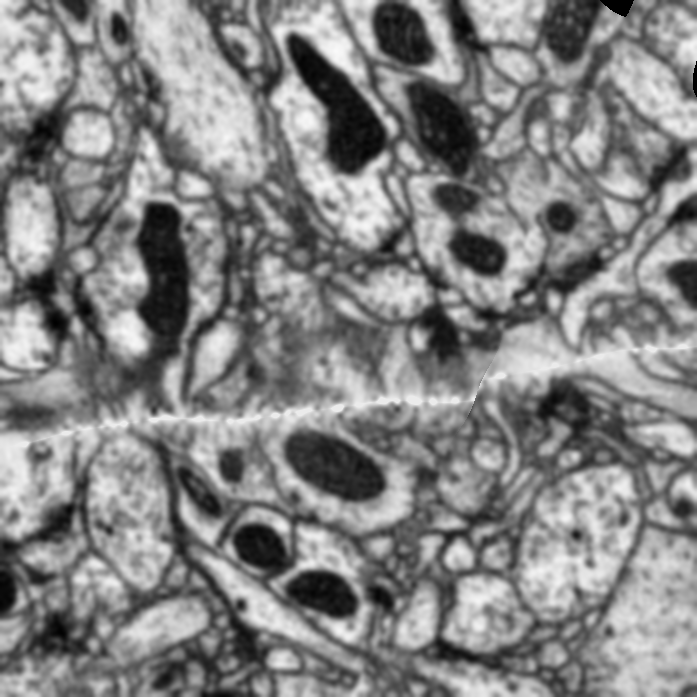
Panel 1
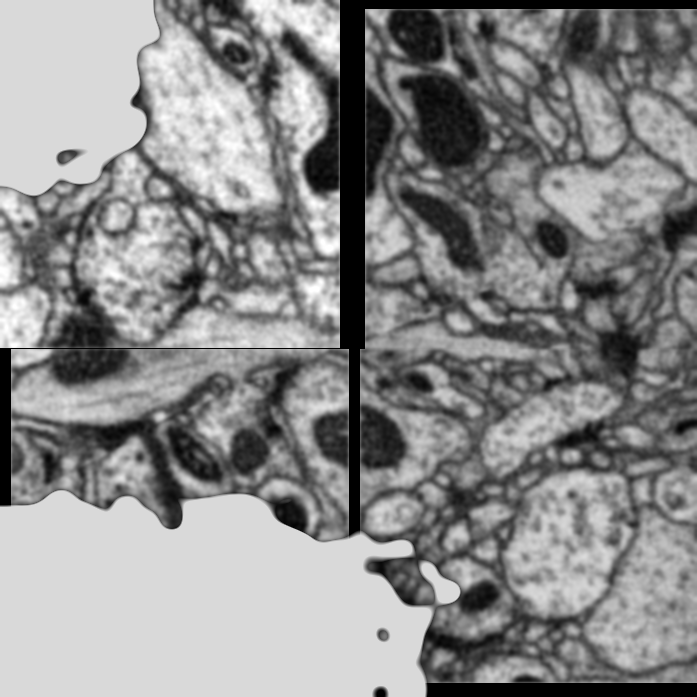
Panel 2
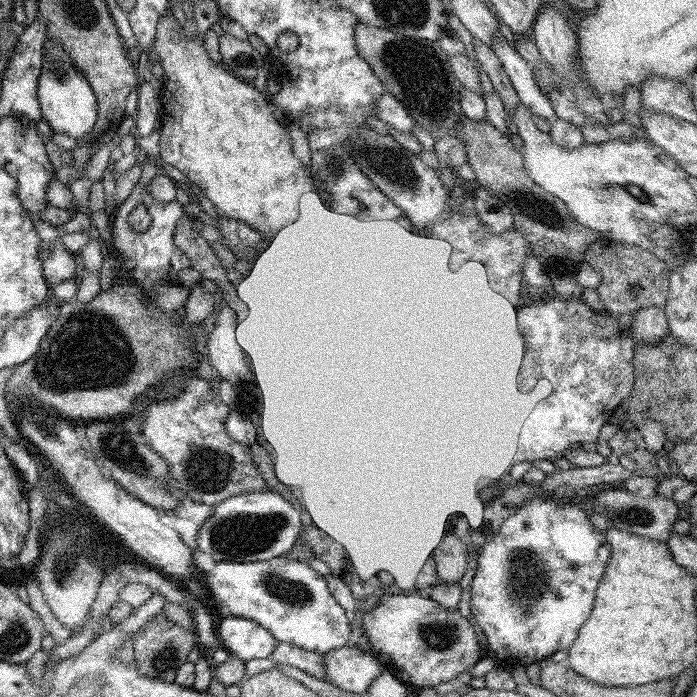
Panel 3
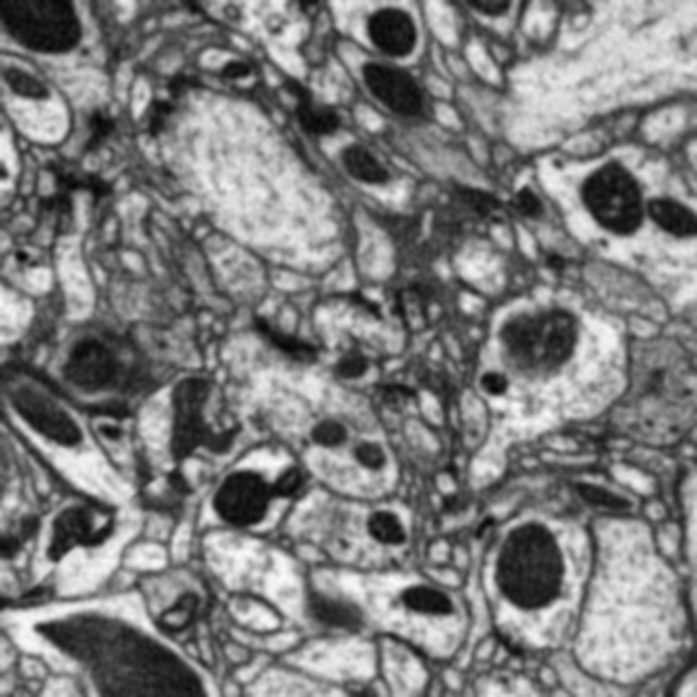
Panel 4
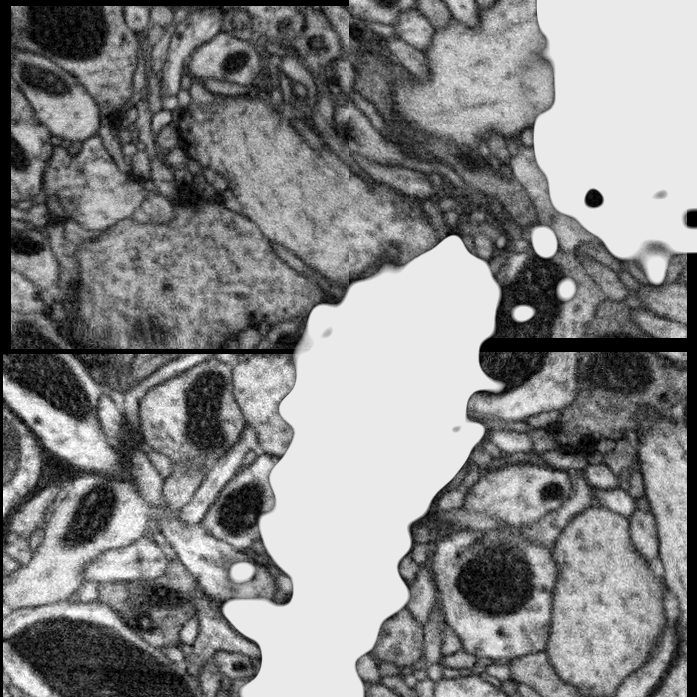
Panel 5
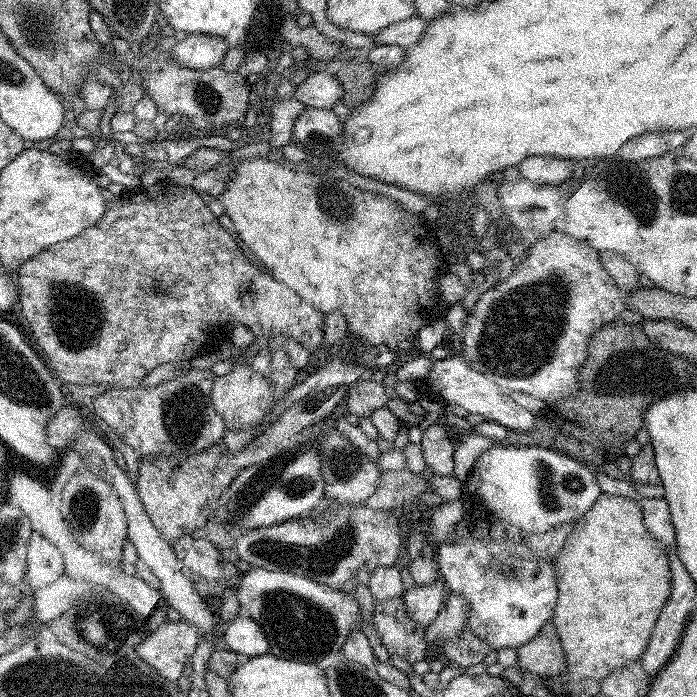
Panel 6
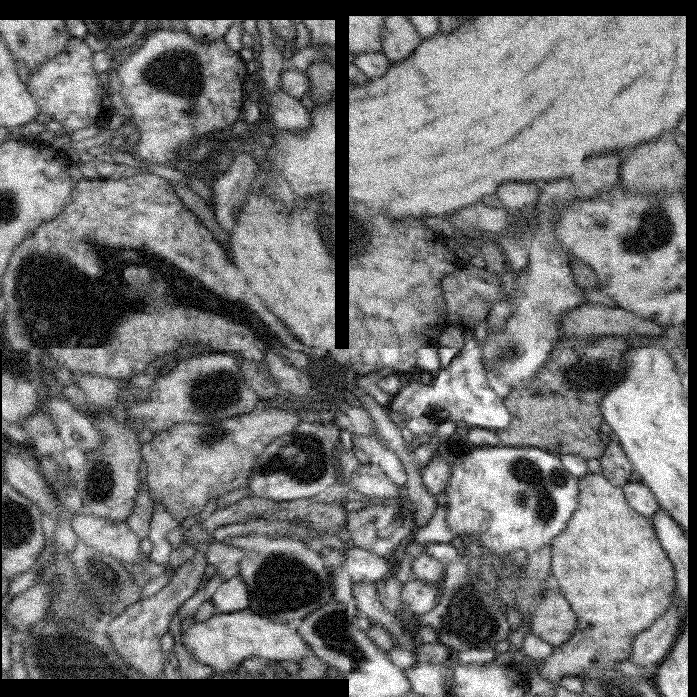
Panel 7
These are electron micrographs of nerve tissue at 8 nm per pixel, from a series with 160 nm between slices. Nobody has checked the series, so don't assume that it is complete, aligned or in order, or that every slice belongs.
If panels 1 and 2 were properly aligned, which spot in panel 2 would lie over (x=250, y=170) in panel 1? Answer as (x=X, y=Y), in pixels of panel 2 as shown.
(x=235, y=170)

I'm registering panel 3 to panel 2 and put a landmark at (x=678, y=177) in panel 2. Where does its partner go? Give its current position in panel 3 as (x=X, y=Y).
(x=683, y=164)

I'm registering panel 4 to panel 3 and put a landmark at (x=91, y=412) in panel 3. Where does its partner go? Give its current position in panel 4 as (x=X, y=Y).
(x=105, y=417)

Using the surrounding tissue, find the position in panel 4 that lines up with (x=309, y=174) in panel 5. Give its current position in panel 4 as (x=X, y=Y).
(x=288, y=190)

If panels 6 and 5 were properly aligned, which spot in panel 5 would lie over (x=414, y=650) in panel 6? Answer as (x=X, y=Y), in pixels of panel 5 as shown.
(x=401, y=648)

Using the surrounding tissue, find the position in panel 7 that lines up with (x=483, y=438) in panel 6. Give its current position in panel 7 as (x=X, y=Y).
(x=484, y=448)

